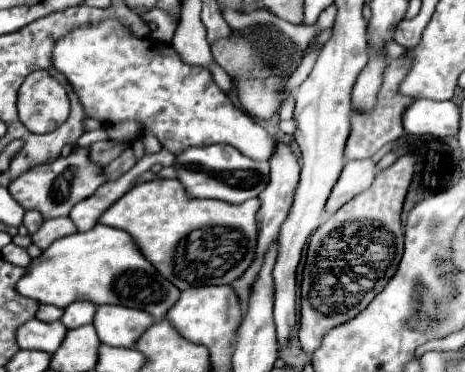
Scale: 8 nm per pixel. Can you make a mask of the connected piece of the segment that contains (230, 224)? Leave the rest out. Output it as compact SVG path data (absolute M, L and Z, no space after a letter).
M153 179L147 183L139 183L131 187L117 203L113 203L101 217L99 223L127 231L137 243L139 251L145 259L161 273L169 283L179 287L181 291L187 287L199 285L229 285L237 279L253 261L255 245L257 245L257 227L255 213L259 209L259 199L247 199L245 203L233 205L217 199L189 199L177 183L177 179Z

